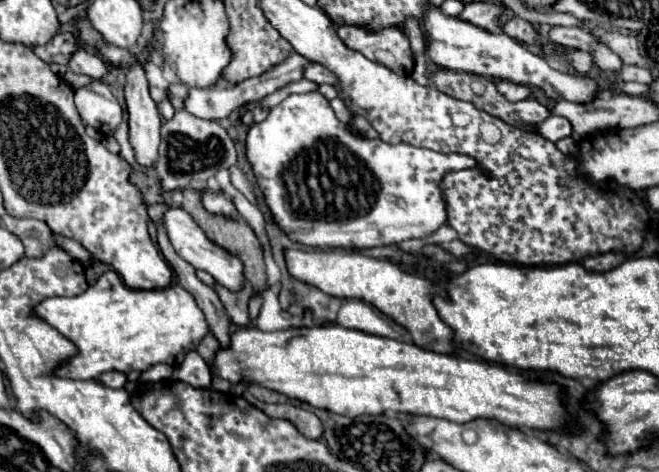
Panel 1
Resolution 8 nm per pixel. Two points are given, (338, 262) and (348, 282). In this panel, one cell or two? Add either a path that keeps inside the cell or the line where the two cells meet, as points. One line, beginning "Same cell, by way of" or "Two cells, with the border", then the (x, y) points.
Same cell, by way of (342, 285)

